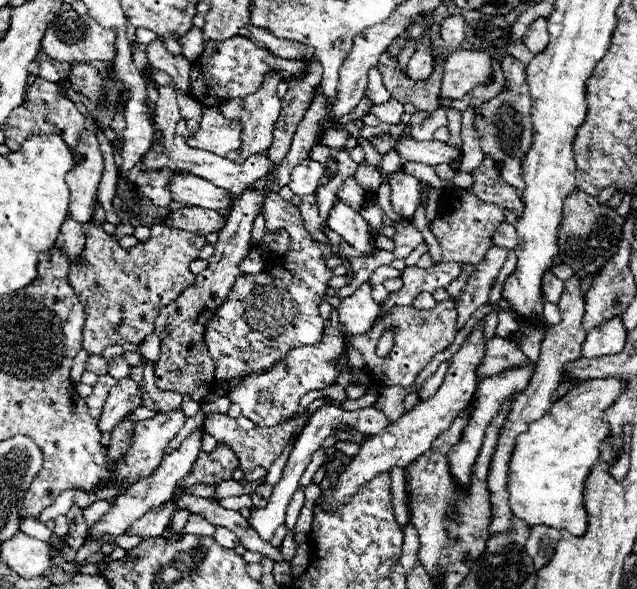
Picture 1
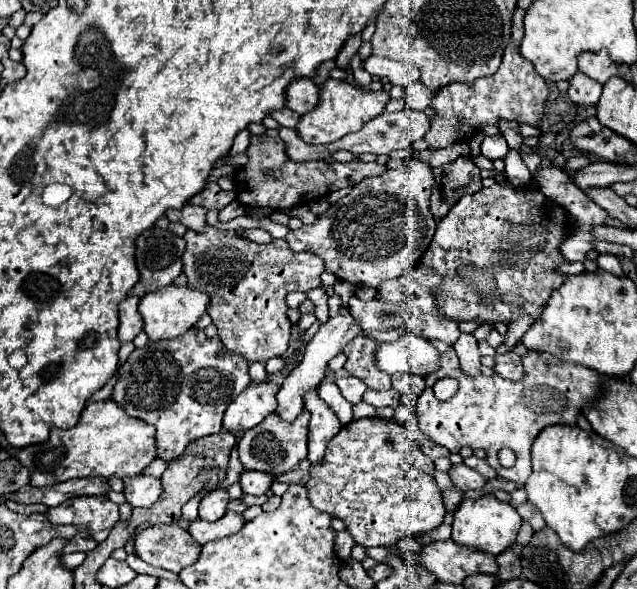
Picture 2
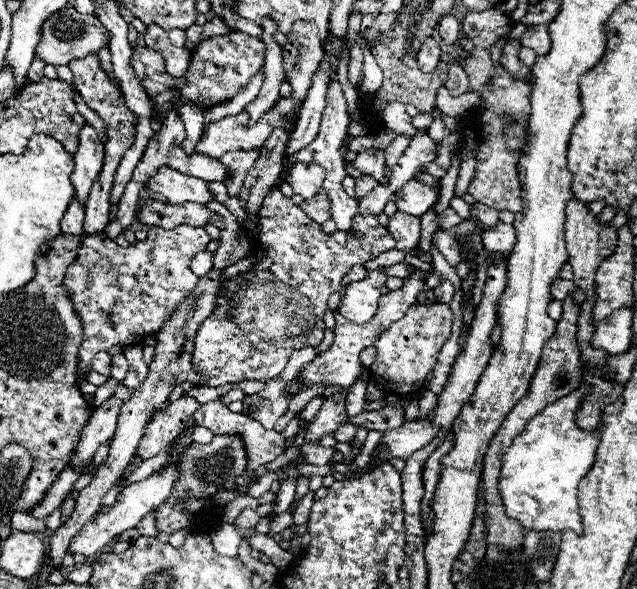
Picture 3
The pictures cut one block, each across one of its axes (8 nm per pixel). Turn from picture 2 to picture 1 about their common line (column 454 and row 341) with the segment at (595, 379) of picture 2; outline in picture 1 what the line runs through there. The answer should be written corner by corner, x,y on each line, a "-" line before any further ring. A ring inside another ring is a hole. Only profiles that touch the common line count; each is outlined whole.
444,300
438,302
432,310
418,310
418,308
396,308
396,312
392,312
392,316
386,316
384,320
380,320
372,332
368,332
368,336
356,336
356,340
352,340
352,346
356,346
356,350
360,350
364,354
366,360
366,372
368,376
372,376
372,380
376,380
378,384
384,386
402,386
402,388
410,388
416,380
416,376
420,374
420,370
424,370
428,366
428,362
432,360
434,354
442,352
444,348
448,348
454,342
456,336
456,308
452,300
-
388,328
396,328
394,334
394,346
390,348
390,352
380,358
376,356
376,344
380,340
380,336
384,334
384,330

